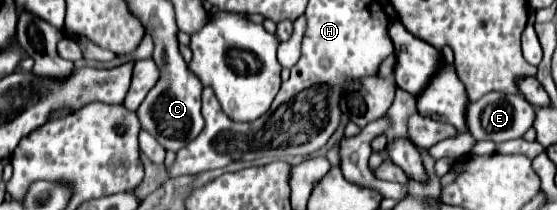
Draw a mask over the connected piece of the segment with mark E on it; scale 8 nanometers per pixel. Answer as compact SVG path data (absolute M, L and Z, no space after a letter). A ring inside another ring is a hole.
M490 92L482 96L478 102L468 104L468 132L476 140L494 140L494 142L506 142L514 138L522 138L528 128L532 128L536 118L536 108L524 100L524 96L514 94L502 94L502 92Z

